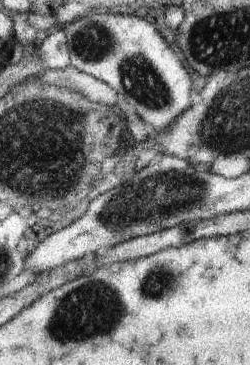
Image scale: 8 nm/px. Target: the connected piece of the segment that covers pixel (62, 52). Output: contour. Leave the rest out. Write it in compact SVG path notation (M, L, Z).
M62 28L47 32L37 50L47 70L68 69L72 66L67 33Z

